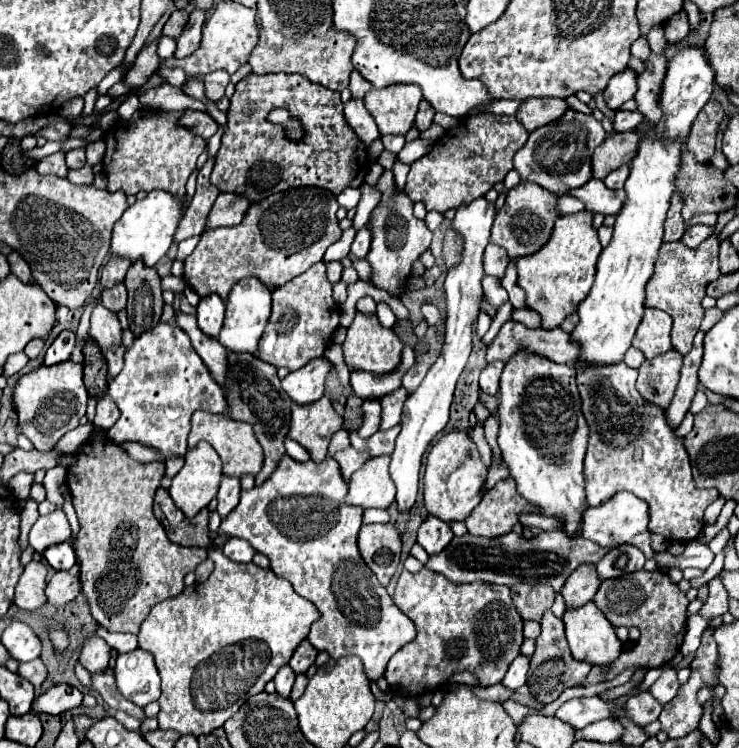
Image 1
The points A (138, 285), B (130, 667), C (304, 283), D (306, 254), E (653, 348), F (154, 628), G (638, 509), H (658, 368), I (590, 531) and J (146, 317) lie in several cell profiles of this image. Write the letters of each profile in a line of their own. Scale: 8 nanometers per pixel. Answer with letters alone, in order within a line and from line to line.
A J
B
C
D
E
F
G I
H

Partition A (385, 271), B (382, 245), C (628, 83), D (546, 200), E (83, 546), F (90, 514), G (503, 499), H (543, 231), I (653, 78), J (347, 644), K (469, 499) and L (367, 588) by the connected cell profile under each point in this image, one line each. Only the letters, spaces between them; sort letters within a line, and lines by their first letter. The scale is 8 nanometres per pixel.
A B
C
D H
E F
G
I
J L
K

